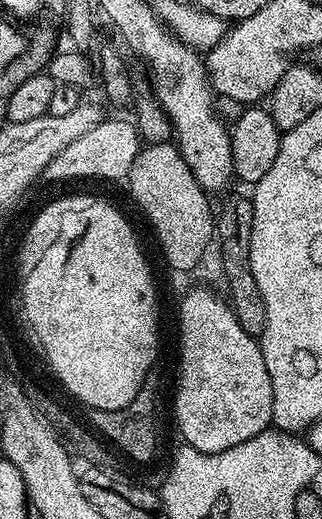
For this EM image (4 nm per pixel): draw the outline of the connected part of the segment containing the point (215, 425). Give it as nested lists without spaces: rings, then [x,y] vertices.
[[[192,288],[180,304],[180,381],[176,384],[176,428],[183,443],[206,454],[218,454],[238,446],[258,434],[269,431],[272,424],[274,394],[270,374],[262,358],[257,337],[238,326],[232,305],[223,295],[208,288]]]

